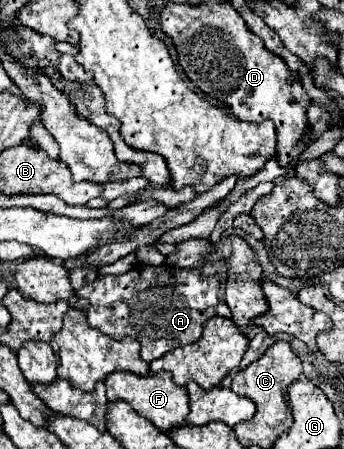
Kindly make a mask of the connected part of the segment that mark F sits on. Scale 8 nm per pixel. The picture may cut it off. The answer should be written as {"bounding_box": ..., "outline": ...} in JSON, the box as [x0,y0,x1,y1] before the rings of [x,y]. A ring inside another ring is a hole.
{"bounding_box":[106,371,188,433],"outline":[[[118,371],[106,377],[106,389],[108,389],[108,401],[126,401],[136,413],[152,421],[160,431],[168,433],[174,427],[182,427],[184,419],[188,415],[188,393],[186,387],[178,387],[172,381],[172,375],[168,371],[150,373],[146,377],[132,375],[126,371]]]}

